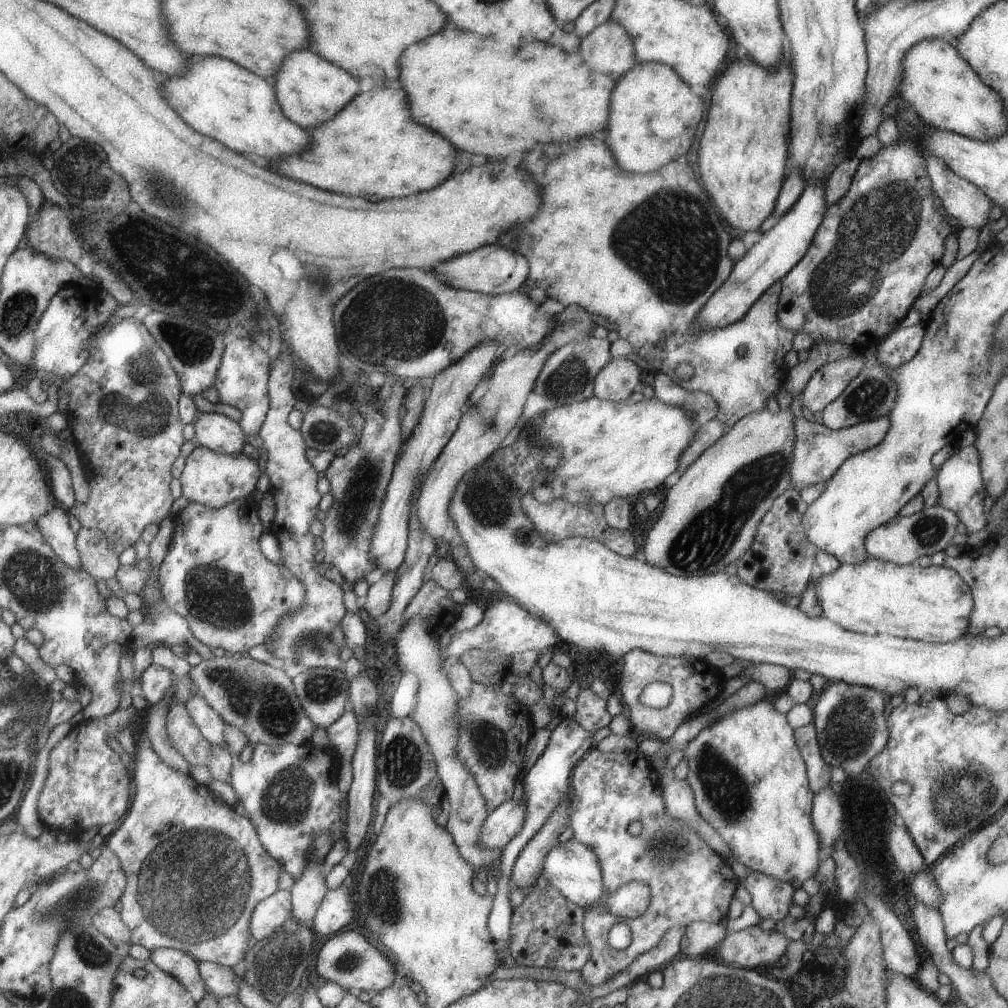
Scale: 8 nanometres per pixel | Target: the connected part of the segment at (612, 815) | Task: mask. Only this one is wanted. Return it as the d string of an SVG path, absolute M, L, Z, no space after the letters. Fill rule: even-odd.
M591 746L577 761L570 776L568 826L573 830L573 838L586 844L595 853L600 866L603 892L611 893L629 881L639 881L649 887L650 894L646 909L634 919L612 915L603 908L600 910L599 905L603 905L603 900L607 897L601 897L601 900L598 899L597 902L583 908L581 929L584 930L584 935L590 944L590 955L589 960L578 971L586 989L593 989L623 971L637 956L651 950L670 928L687 928L688 924L695 921L720 924L721 920L727 918L727 906L738 885L736 874L728 862L709 848L693 829L683 828L680 820L668 815L663 802L660 778L650 764L649 759L638 749L602 753ZM633 821L643 824L643 828L649 828L647 834L645 830L640 830L639 836L629 834L626 828ZM663 838L673 838L677 846L669 856L663 852L663 848L659 848L661 846L659 842L663 842ZM616 922L625 923L631 931L629 946L620 951L606 946L607 933Z

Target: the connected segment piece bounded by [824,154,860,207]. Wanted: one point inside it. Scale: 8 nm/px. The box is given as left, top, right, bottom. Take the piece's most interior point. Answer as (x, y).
(836, 184)

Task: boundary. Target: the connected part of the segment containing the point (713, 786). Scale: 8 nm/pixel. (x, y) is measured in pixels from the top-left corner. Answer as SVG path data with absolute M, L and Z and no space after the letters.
M771 698L755 701L750 705L733 709L712 721L709 721L704 728L701 728L694 739L690 740L685 748L683 748L683 757L686 758L688 764L688 773L686 781L691 788L694 803L697 812L700 814L709 826L723 838L723 840L731 847L733 854L736 856L737 862L741 863L747 870L760 872L761 874L773 877L783 882L799 881L802 883L805 879L814 876L813 872L816 869L817 863L821 860L822 855L820 846L817 840L817 835L813 830L811 822L812 800L814 792L809 788L808 778L806 775L806 766L801 758L799 749L794 741L793 729L787 722L783 713L777 712L773 706Z

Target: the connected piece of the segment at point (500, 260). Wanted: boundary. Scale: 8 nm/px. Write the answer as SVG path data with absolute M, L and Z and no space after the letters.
M497 244L478 246L471 252L452 256L437 263L432 268L432 272L438 281L457 290L475 291L489 295L514 293L527 278L528 262L521 254L517 254L507 246L507 244L503 247Z

